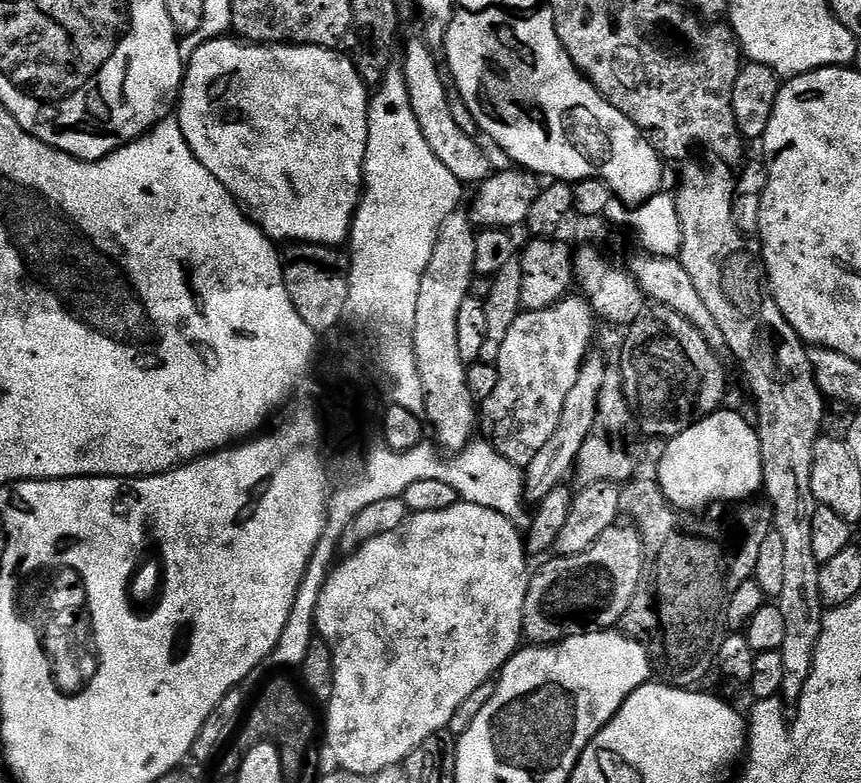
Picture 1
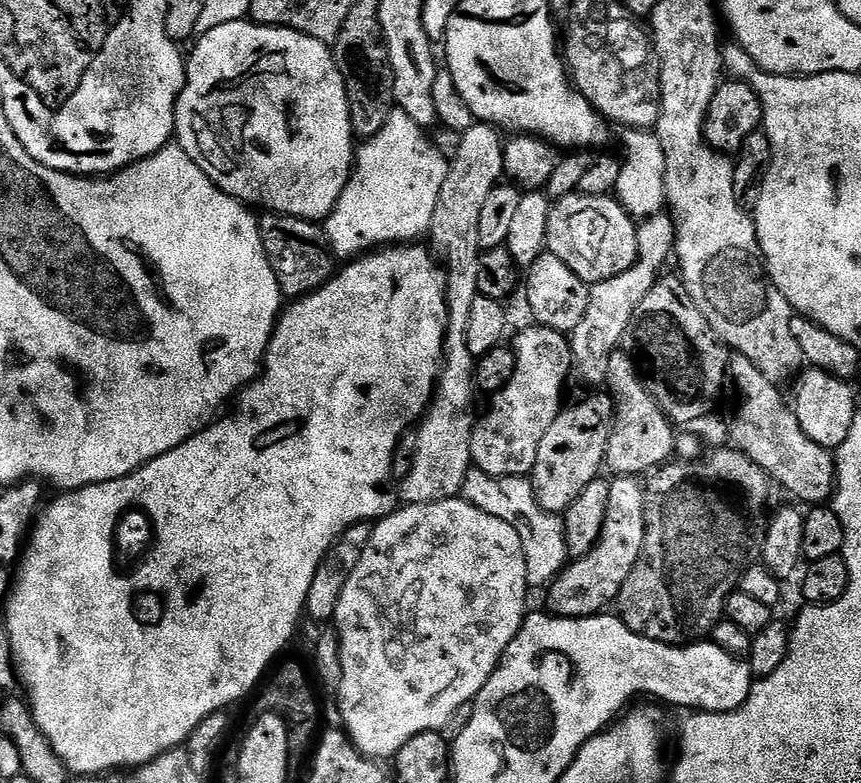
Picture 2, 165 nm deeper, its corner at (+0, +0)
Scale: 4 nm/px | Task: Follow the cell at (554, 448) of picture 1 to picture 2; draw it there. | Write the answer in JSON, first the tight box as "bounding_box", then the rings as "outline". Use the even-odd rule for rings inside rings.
{"bounding_box":[570,214,676,384],"outline":[[[661,214],[648,219],[636,229],[638,234],[638,258],[630,270],[618,274],[609,280],[603,280],[589,287],[590,302],[586,306],[586,315],[583,316],[582,322],[570,334],[570,343],[572,346],[572,372],[584,384],[600,384],[608,376],[608,371],[613,371],[614,357],[621,347],[626,330],[630,326],[630,318],[634,318],[634,310],[642,306],[642,298],[650,294],[650,290],[656,285],[658,277],[661,275],[664,263],[667,262],[668,256],[673,255],[676,247],[676,225],[673,224],[671,215]]]}

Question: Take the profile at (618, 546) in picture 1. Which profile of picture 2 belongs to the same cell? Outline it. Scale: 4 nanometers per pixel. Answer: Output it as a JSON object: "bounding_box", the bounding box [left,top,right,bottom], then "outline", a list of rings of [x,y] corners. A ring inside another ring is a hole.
{"bounding_box":[547,476,646,620],"outline":[[[616,476],[610,483],[610,502],[606,506],[606,518],[602,522],[602,534],[590,554],[581,560],[572,560],[547,585],[547,611],[554,616],[577,620],[583,616],[598,616],[607,606],[615,605],[622,590],[622,582],[630,578],[630,570],[642,554],[646,538],[646,510],[644,509],[645,485],[635,476]]]}

